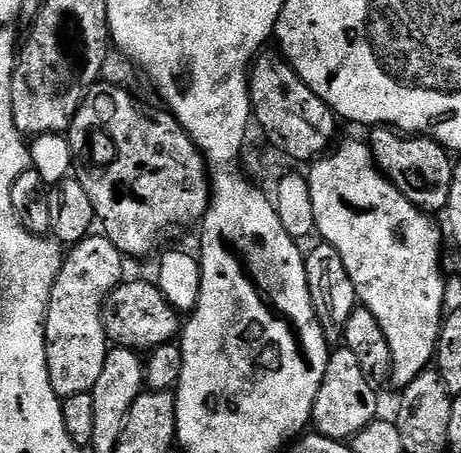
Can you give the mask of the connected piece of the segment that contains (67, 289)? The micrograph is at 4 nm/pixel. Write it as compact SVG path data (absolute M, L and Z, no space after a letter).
M101 234L84 237L65 253L46 311L48 378L59 398L93 392L104 371L108 341L102 321L102 307L110 297L110 291L123 283L122 263L122 252Z

